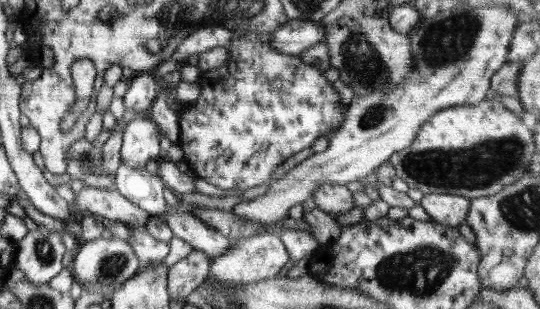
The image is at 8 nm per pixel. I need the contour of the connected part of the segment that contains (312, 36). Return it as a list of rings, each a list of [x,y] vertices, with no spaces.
[[[288,20],[270,35],[270,45],[284,55],[300,56],[304,50],[326,41],[326,33],[320,22]]]

